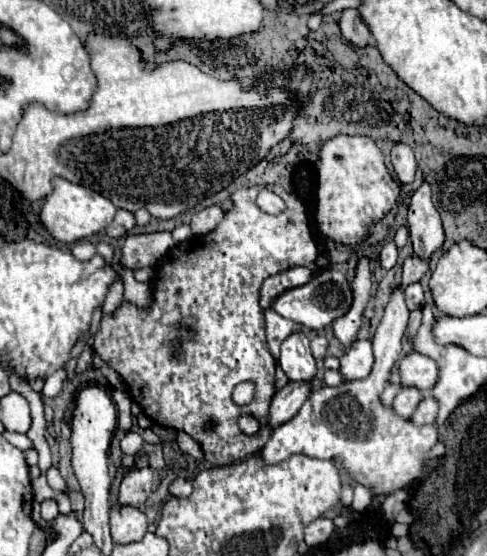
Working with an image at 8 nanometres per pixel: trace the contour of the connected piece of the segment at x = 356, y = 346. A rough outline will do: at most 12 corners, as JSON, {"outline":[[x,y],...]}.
{"outline":[[356,340],[340,358],[344,380],[370,374],[372,342]]}

